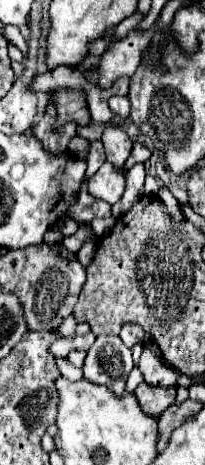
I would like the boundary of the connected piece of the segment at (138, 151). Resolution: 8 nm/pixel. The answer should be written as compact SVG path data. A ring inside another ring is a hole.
M134 144L130 158L126 160L126 168L132 168L138 162L146 162L150 158L150 150L144 144Z

